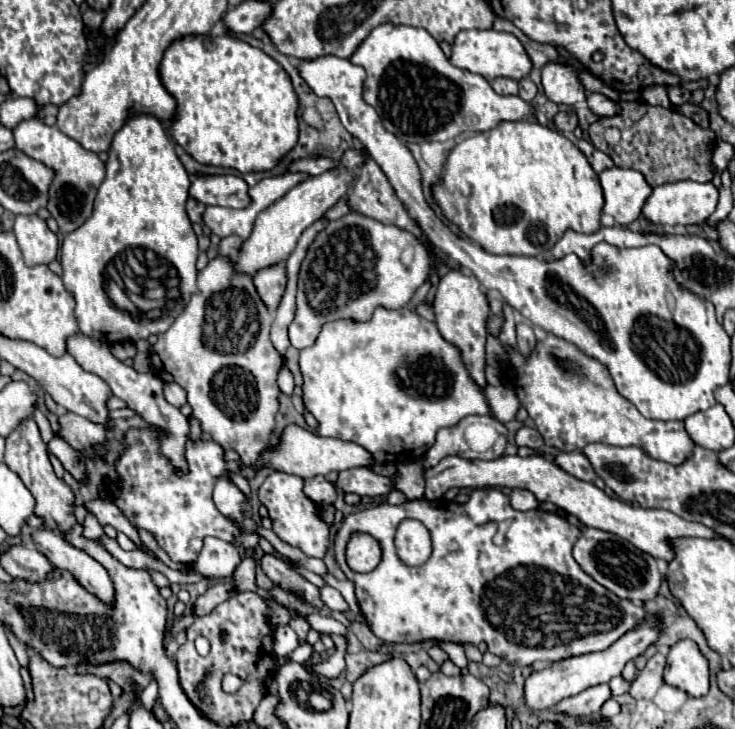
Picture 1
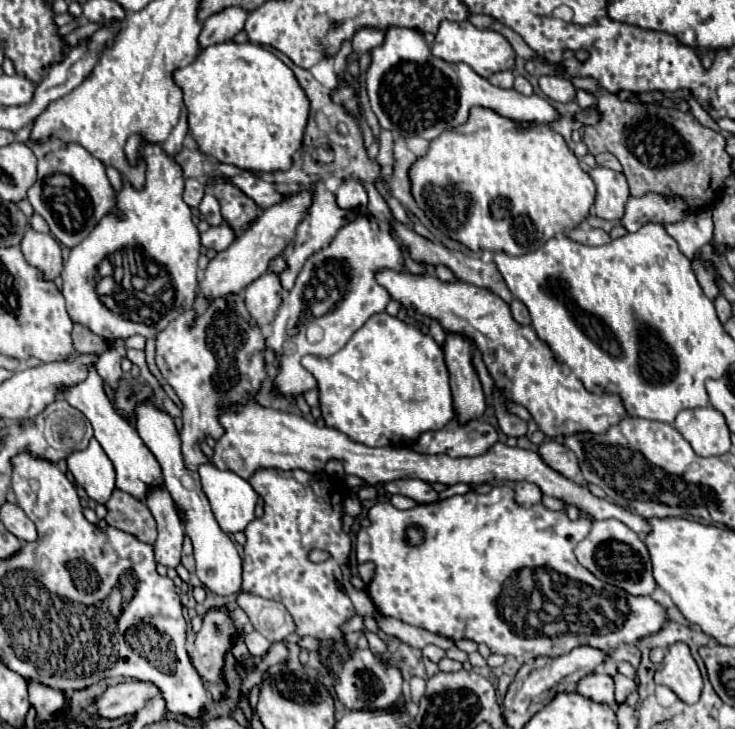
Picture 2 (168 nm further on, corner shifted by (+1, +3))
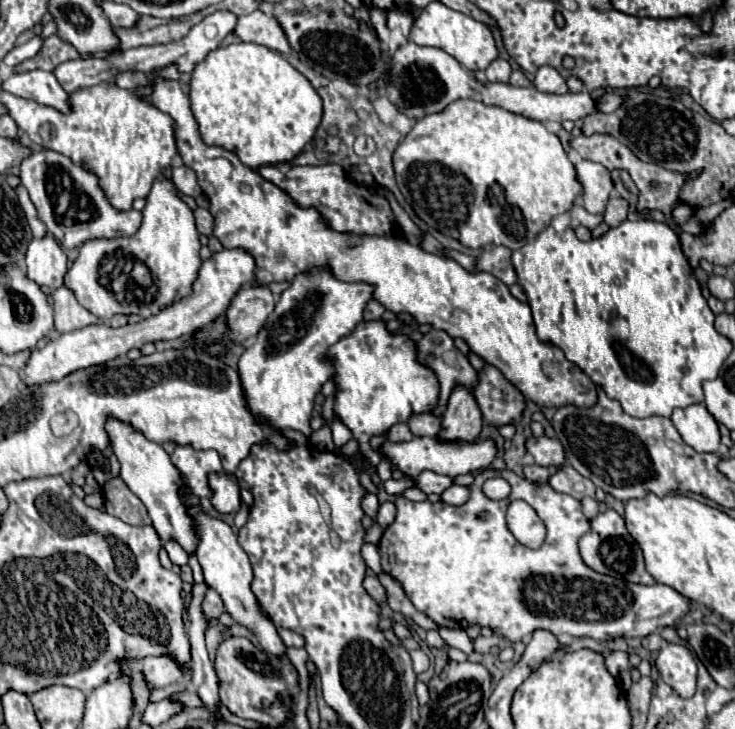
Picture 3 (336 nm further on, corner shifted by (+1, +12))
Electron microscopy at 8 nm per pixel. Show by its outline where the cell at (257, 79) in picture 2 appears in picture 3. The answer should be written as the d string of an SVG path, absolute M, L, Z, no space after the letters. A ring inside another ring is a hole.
M237 42L225 48L217 48L195 66L191 74L191 110L199 124L199 132L205 144L225 148L239 156L247 168L275 166L291 162L313 140L317 126L321 124L323 104L321 96L309 84L309 80L297 72L285 58L259 44Z

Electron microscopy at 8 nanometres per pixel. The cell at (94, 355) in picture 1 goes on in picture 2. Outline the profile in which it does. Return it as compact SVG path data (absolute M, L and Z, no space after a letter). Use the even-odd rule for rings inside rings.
M145 399L139 405L135 405L135 419L137 419L137 433L143 439L143 443L147 445L147 449L159 461L165 489L171 493L175 505L179 507L179 513L185 519L185 533L193 541L193 549L195 549L197 577L209 591L213 591L217 595L237 593L241 589L241 565L243 565L239 551L237 551L235 543L229 539L229 535L219 529L219 525L213 517L211 505L201 489L199 473L191 471L185 465L183 451L181 451L181 437L179 437L179 431L175 427L171 415L165 409L155 407L153 399Z

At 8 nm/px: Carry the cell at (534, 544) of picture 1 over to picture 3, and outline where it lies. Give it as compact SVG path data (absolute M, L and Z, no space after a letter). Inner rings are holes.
M483 470L483 472L479 472L479 474L475 476L475 482L471 484L471 498L469 498L469 502L465 502L463 506L449 506L449 504L445 504L445 502L429 502L429 500L425 500L425 502L411 502L411 500L403 498L403 496L399 496L399 498L395 500L395 504L397 504L395 522L383 532L381 542L379 542L379 552L381 552L381 556L383 556L383 570L385 570L387 574L391 574L395 580L401 582L401 586L405 588L409 600L413 602L413 606L415 606L419 612L427 614L437 626L461 628L461 630L465 630L465 628L469 628L469 626L473 626L473 624L479 624L479 626L483 626L483 628L485 628L485 626L491 626L495 632L499 632L501 636L509 638L511 642L523 640L527 634L531 634L531 632L537 630L537 628L545 628L545 630L553 632L555 636L557 636L557 634L569 634L569 636L577 636L577 638L579 638L579 636L589 636L589 638L593 638L593 640L605 642L605 640L623 638L623 636L625 636L625 638L635 638L635 636L641 638L641 636L647 636L647 634L655 632L657 626L659 626L659 628L663 628L663 626L673 626L679 618L687 616L689 610L691 610L687 598L681 596L677 590L665 586L665 584L643 586L643 584L631 584L631 582L625 582L625 580L619 580L619 582L617 582L615 578L605 576L605 574L597 574L597 572L593 572L589 566L585 566L585 562L583 562L581 556L579 556L579 546L577 546L577 542L579 542L579 538L589 530L589 520L587 520L585 514L581 512L581 502L575 500L575 498L569 496L569 494L555 492L547 482L543 482L543 484L541 484L541 482L529 482L527 478L521 478L521 476L517 476L515 472L511 472L511 470ZM495 476L501 476L501 478L505 478L505 480L511 484L511 494L509 494L505 500L489 500L489 498L481 492L483 482L485 482L487 478L495 478ZM513 500L525 500L529 506L535 508L535 512L539 514L539 518L545 522L545 526L547 526L547 538L545 538L545 542L543 542L541 548L535 548L535 550L533 550L533 548L527 548L527 546L519 544L519 542L515 540L515 536L509 532L509 528L507 528L507 524L505 524L505 510L507 510L507 506L509 506Z

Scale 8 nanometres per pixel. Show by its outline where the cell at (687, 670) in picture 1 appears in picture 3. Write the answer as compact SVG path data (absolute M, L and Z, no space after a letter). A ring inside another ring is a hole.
M667 644L657 656L661 680L667 682L681 698L696 692L697 660L693 652L681 644Z

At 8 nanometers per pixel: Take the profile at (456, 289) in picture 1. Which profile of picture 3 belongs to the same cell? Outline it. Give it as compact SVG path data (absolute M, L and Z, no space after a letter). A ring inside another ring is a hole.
M457 388L441 416L441 430L435 438L443 442L475 442L483 428L483 416L467 388Z

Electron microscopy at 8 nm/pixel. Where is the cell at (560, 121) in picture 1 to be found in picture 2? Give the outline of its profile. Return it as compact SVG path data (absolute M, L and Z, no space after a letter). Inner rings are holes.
M585 109L575 113L575 121L583 123L583 125L595 125L599 121L599 113L595 109Z

